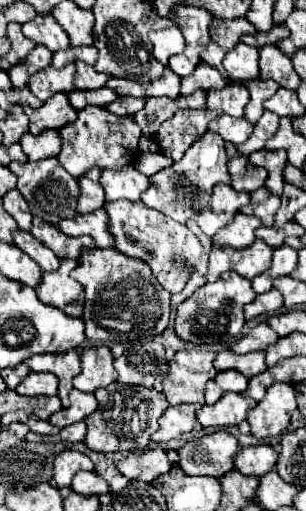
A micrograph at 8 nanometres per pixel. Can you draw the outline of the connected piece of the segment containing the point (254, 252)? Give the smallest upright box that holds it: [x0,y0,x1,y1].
[203,240,273,282]

